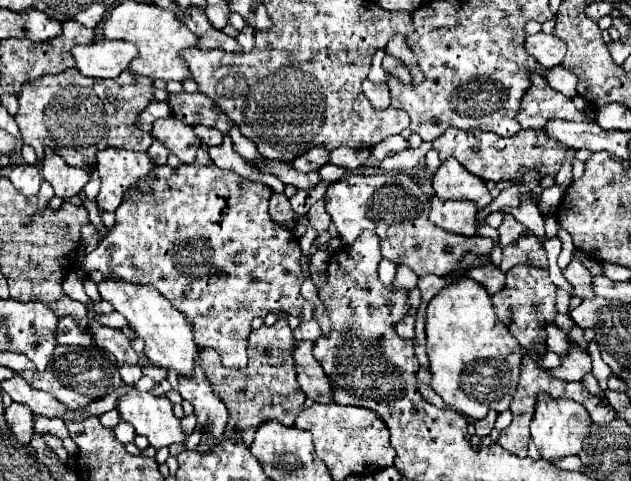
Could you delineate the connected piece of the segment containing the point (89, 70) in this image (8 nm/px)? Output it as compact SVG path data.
M96 41L92 45L78 45L72 49L76 69L86 77L116 79L128 69L130 61L138 57L136 45L128 41Z

